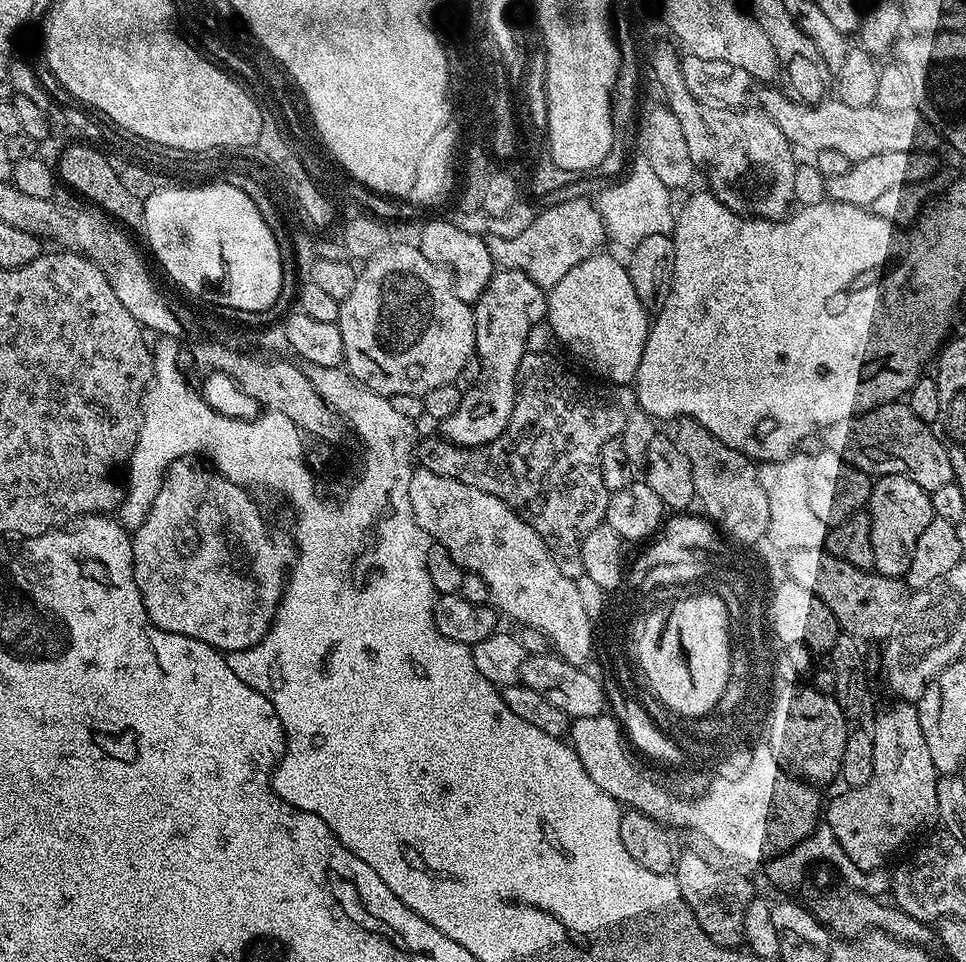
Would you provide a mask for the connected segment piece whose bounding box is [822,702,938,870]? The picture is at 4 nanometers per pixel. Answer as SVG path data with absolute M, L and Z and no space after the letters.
M892 702L876 716L870 725L874 742L874 774L870 774L870 782L861 788L848 788L841 796L827 801L822 816L826 826L838 838L838 846L846 850L850 862L862 870L884 868L887 860L923 826L927 820L935 821L938 810L938 773L934 766L934 758L930 758L930 750L926 746L926 734L922 734L922 712L912 702Z

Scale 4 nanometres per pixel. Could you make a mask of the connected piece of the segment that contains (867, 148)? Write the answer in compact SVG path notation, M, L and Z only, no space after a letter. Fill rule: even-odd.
M764 86L760 92L759 107L786 134L793 149L800 148L808 154L815 154L818 150L838 150L838 154L846 154L848 160L865 160L874 154L890 154L894 150L914 152L917 150L935 149L936 143L941 143L942 137L937 129L921 114L919 107L906 110L882 110L875 106L846 106L846 102L835 98L825 98L819 104L802 104L791 95L783 96L775 92L772 86Z

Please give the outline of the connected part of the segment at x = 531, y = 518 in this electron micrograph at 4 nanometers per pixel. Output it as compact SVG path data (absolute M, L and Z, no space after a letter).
M547 322L534 326L534 330L530 330L530 338L526 338L526 350L518 366L514 414L503 434L494 438L494 442L486 442L477 448L452 444L439 434L425 435L416 446L414 460L419 467L434 470L434 474L466 482L466 486L474 486L506 502L517 516L538 530L555 556L562 574L577 581L583 576L580 547L586 534L602 522L610 495L608 487L602 482L602 470L598 470L602 446L620 437L626 418L637 411L638 405L635 391L627 383L601 382L591 375L583 376L575 366Z

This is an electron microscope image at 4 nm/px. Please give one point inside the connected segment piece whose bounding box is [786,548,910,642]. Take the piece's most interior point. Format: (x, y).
(867, 605)

